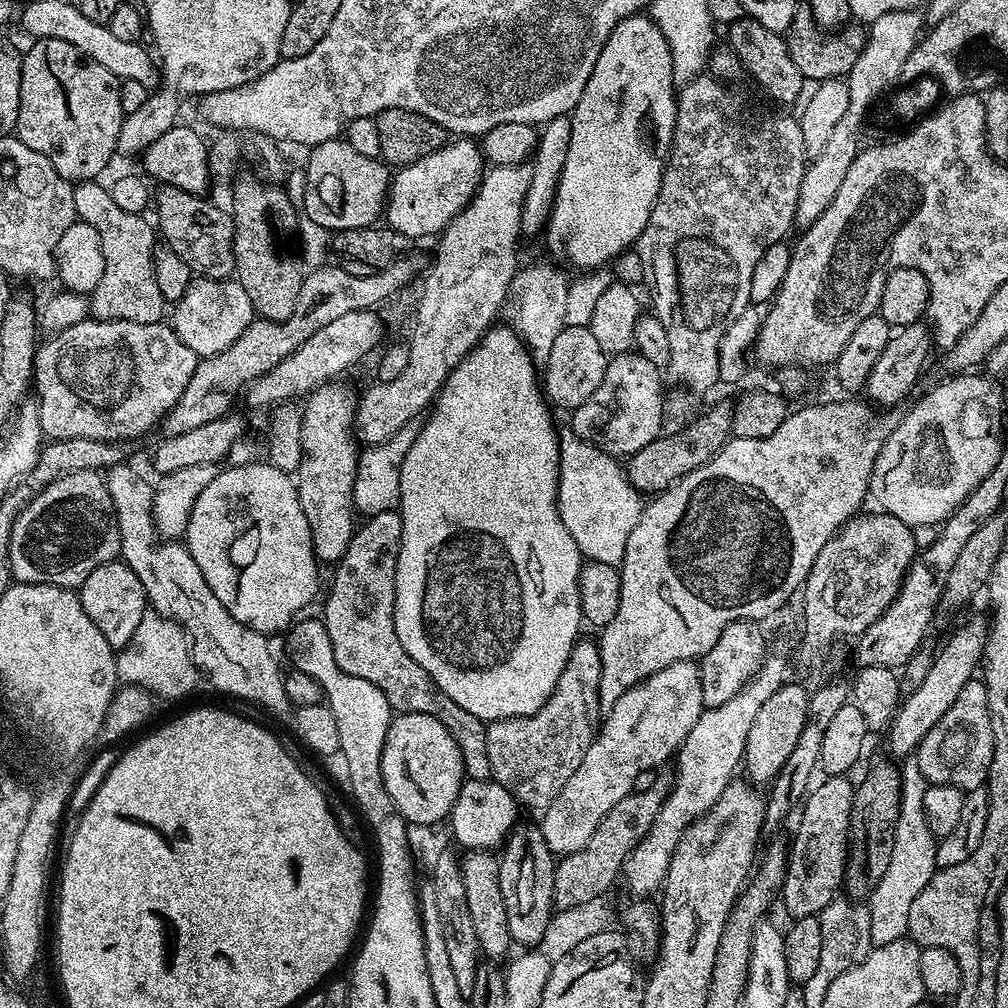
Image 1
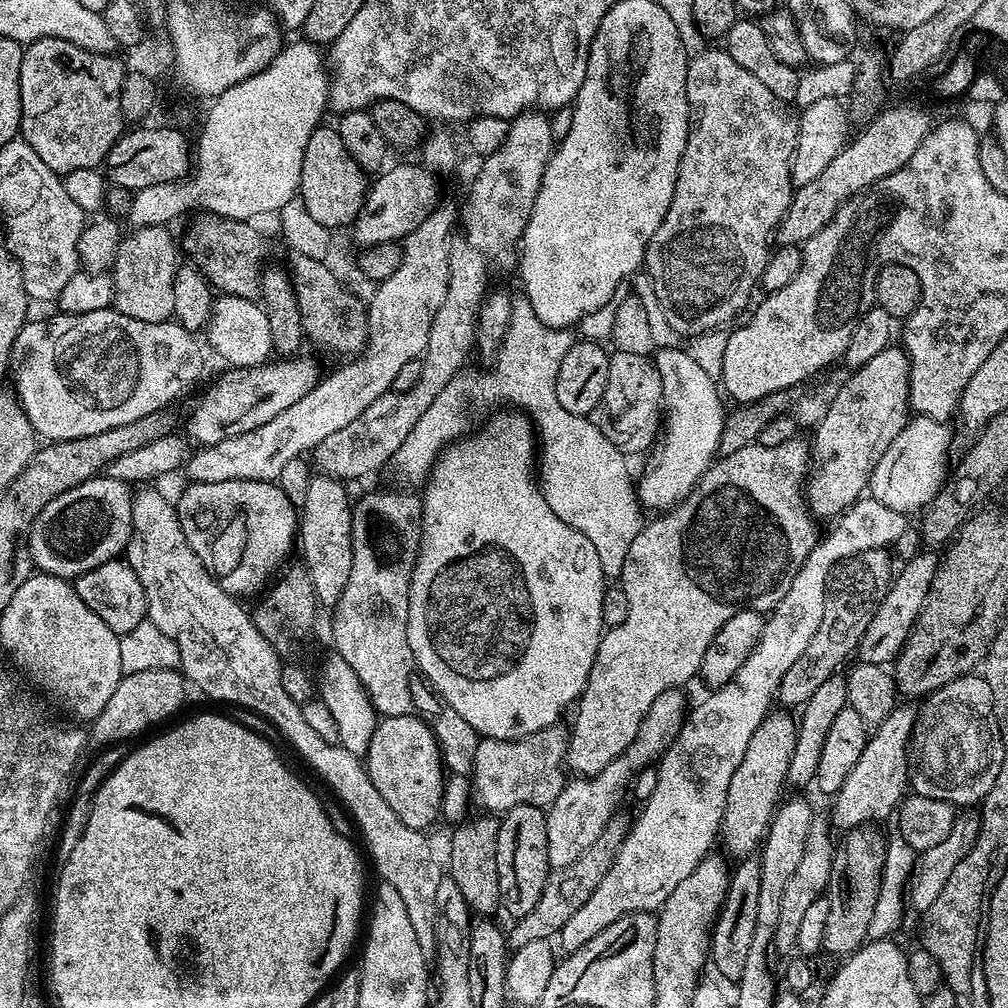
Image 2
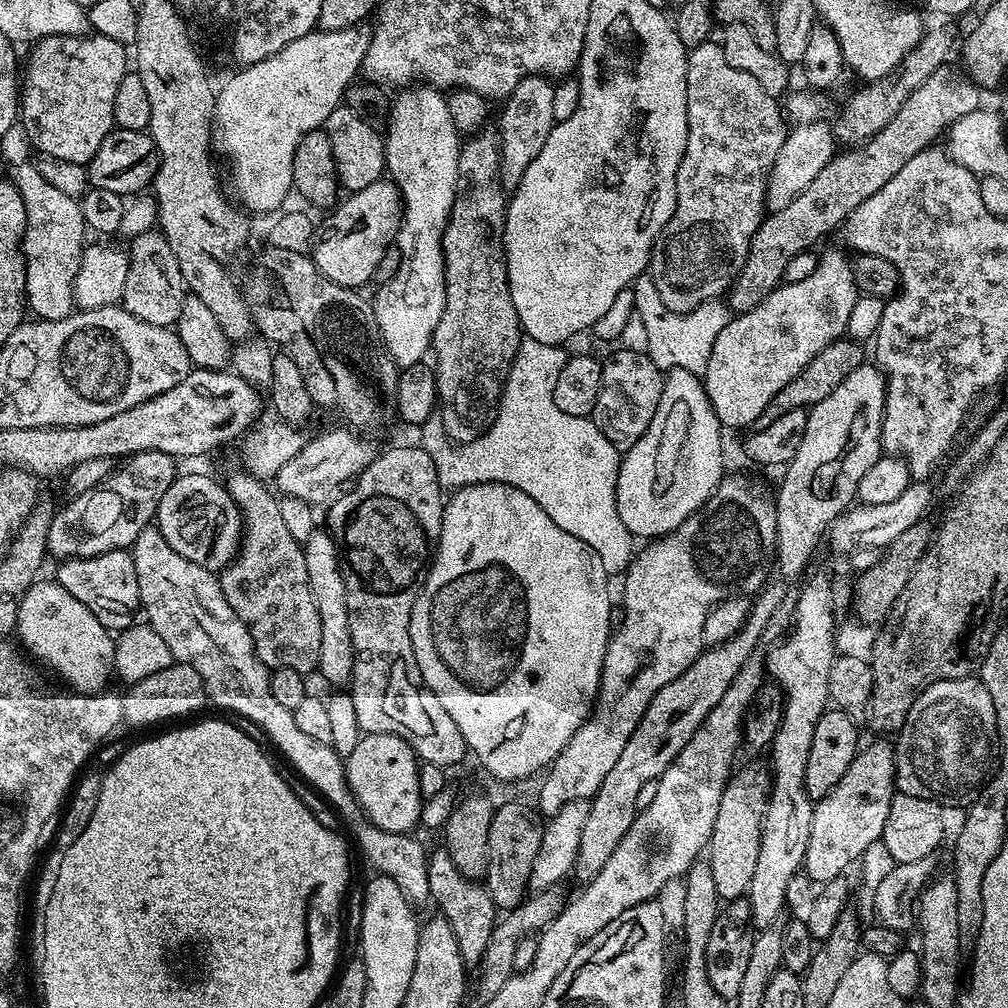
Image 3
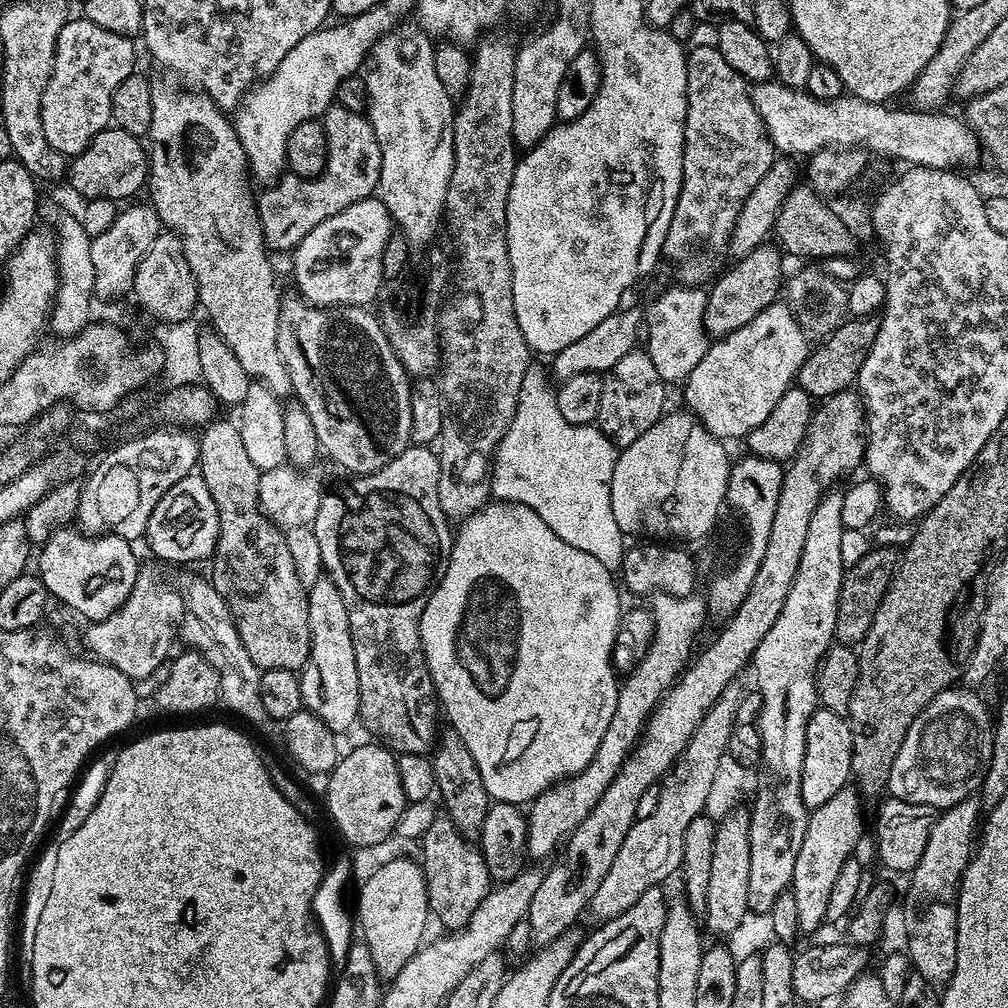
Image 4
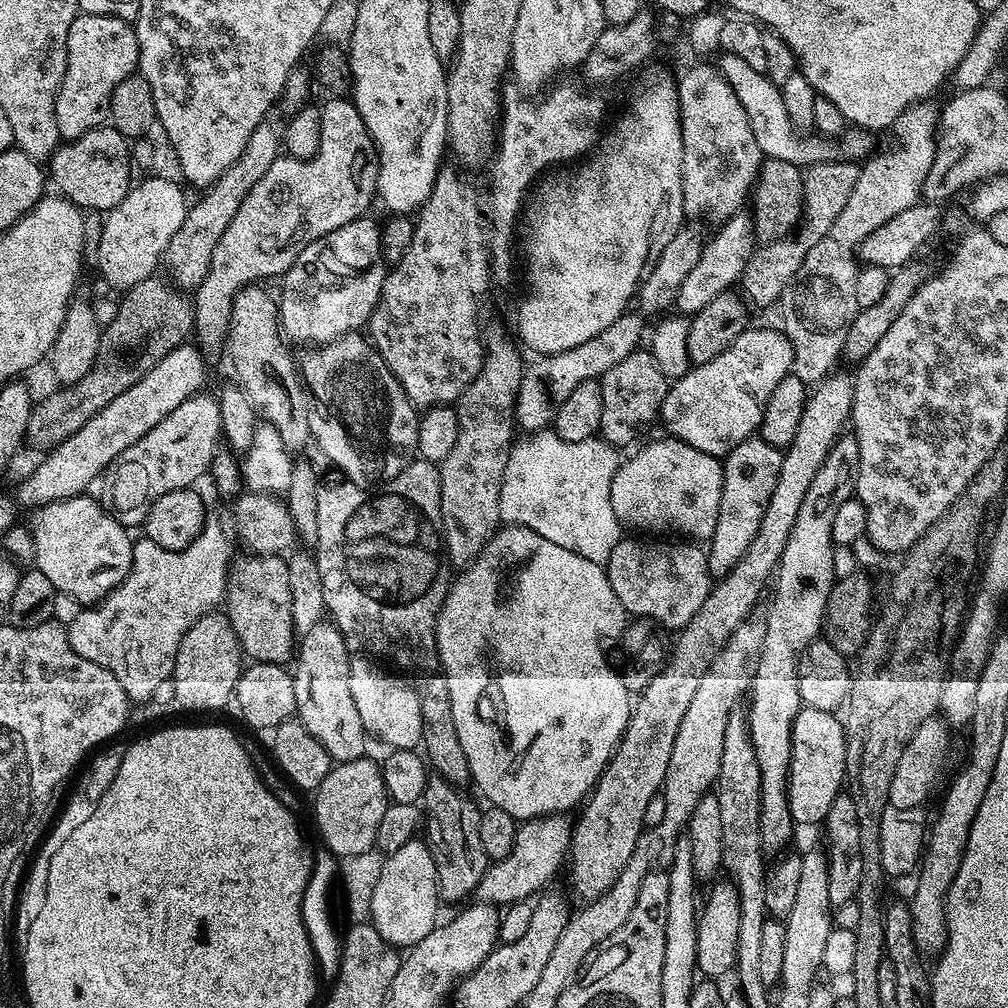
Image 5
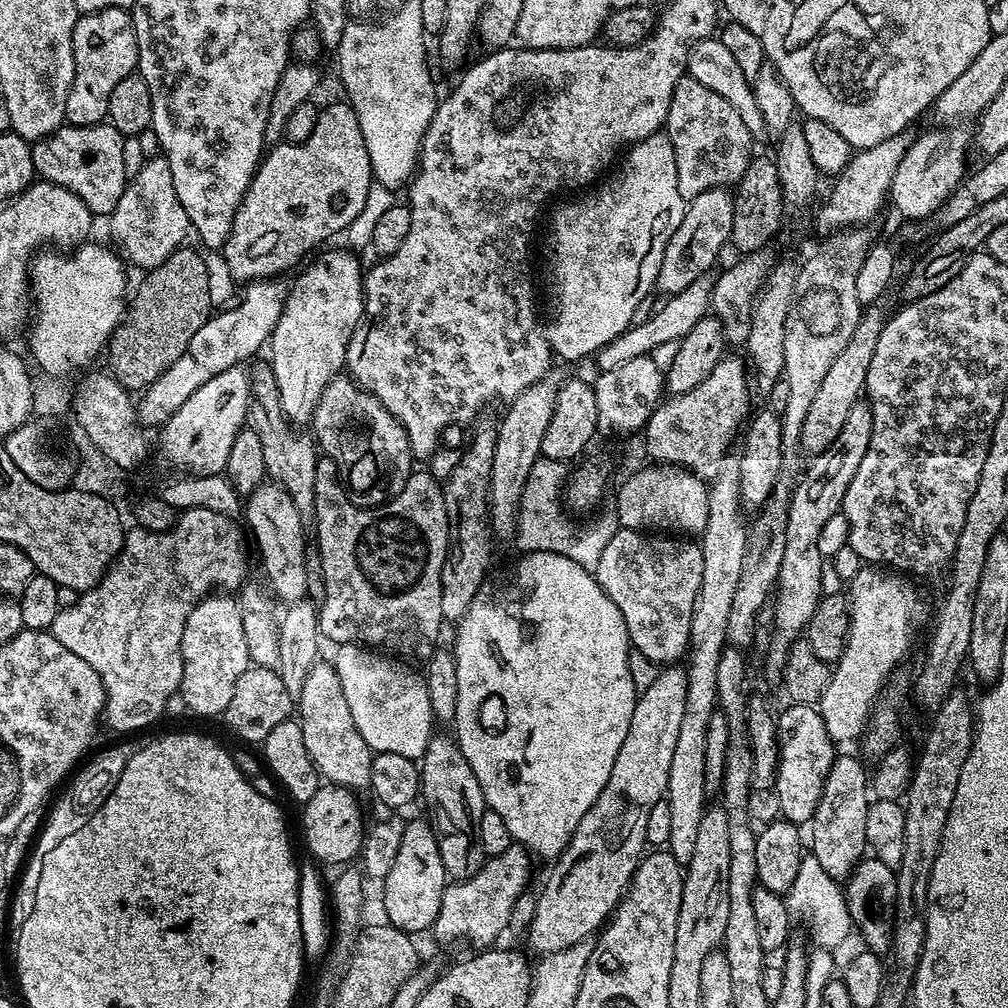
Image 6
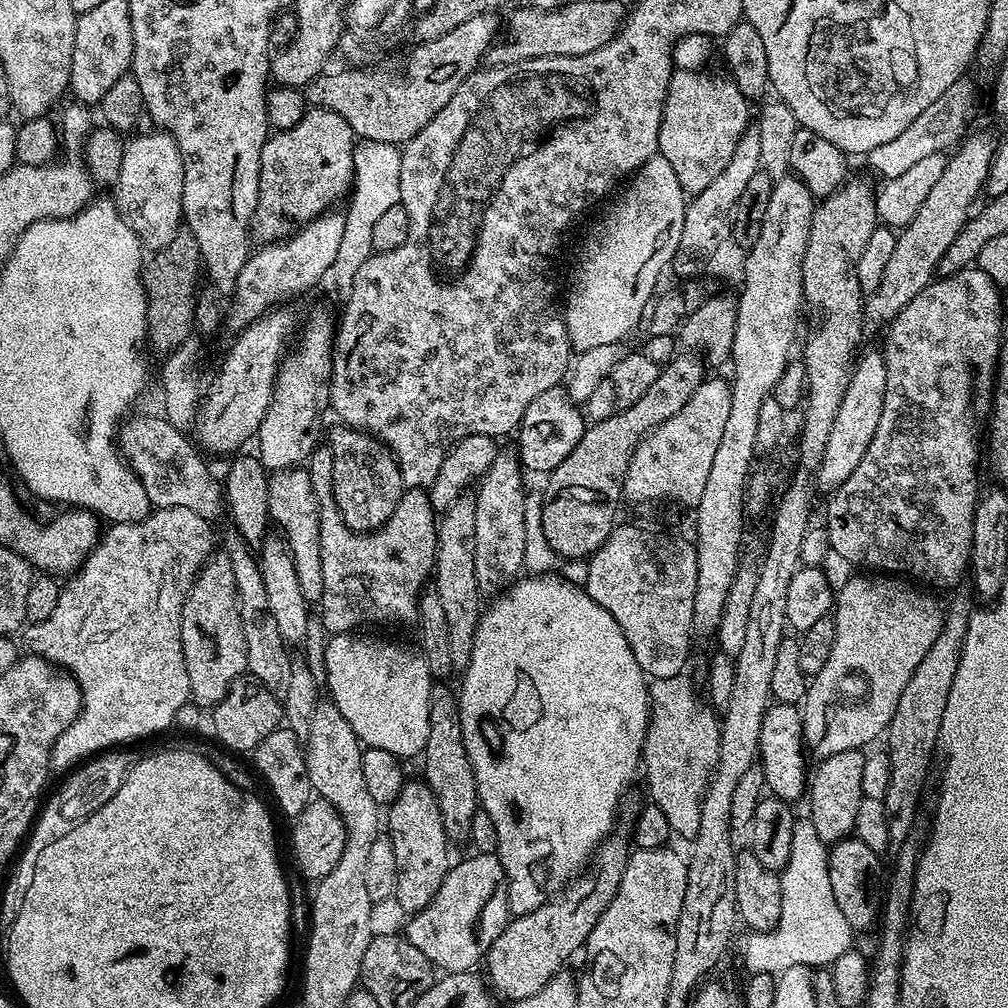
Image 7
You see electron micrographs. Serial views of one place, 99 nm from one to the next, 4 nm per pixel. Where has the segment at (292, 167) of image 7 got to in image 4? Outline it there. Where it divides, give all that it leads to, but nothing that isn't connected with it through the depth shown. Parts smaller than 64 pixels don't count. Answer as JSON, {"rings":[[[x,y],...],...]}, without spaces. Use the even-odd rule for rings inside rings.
{"rings":[[[333,103],[324,113],[322,123],[328,143],[328,161],[324,173],[312,180],[284,174],[269,183],[264,193],[259,193],[260,225],[269,249],[277,248],[285,253],[295,250],[302,238],[306,238],[306,234],[318,226],[318,222],[326,222],[326,218],[346,210],[346,206],[354,206],[354,202],[369,199],[380,187],[382,150],[367,115]]]}

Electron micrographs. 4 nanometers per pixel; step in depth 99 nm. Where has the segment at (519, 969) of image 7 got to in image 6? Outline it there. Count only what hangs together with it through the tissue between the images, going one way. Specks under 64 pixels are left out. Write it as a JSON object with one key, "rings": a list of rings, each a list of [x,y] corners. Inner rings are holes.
{"rings":[[[668,666],[657,672],[660,673],[645,688],[643,685],[642,691],[637,695],[634,714],[630,714],[630,730],[626,734],[626,742],[622,742],[622,750],[618,750],[614,770],[610,770],[610,778],[606,778],[602,794],[598,794],[594,806],[590,806],[586,814],[582,814],[582,822],[578,822],[570,842],[549,867],[553,868],[544,880],[544,889],[540,896],[535,897],[536,909],[527,926],[526,935],[529,946],[536,954],[560,952],[599,933],[616,911],[620,897],[628,891],[628,884],[632,881],[636,867],[645,855],[648,844],[646,818],[650,818],[650,810],[654,810],[656,803],[665,799],[668,790],[670,761],[674,759],[678,730],[682,727],[682,718],[686,712],[688,685],[688,673],[683,667]]]}

